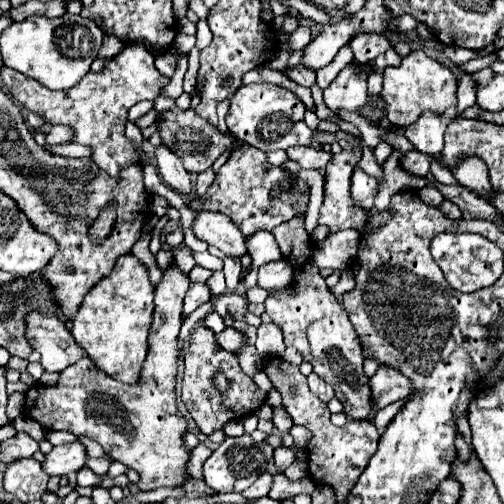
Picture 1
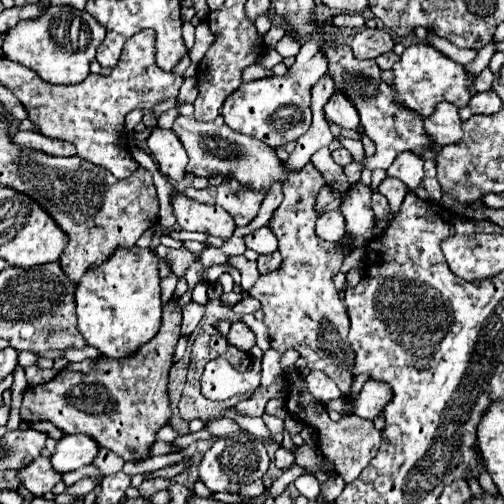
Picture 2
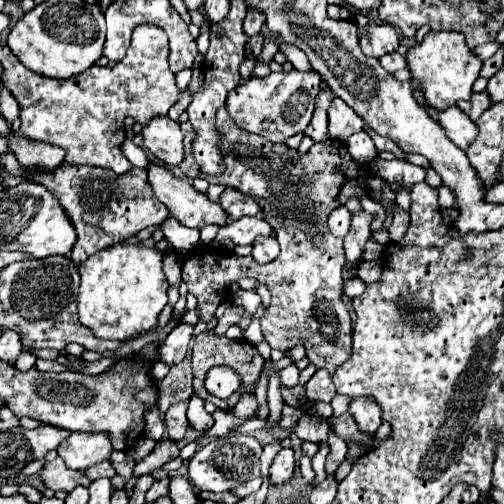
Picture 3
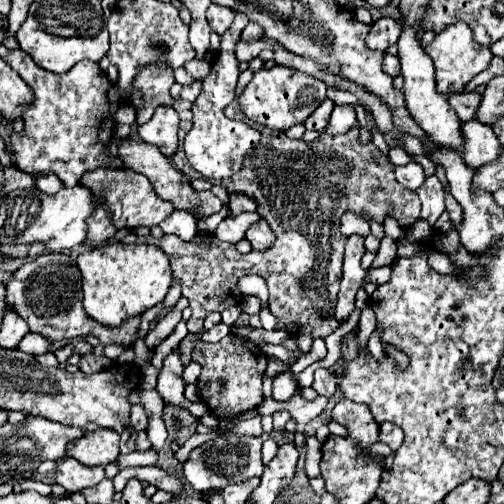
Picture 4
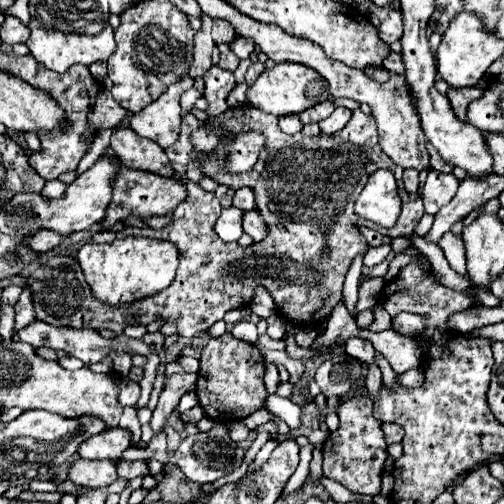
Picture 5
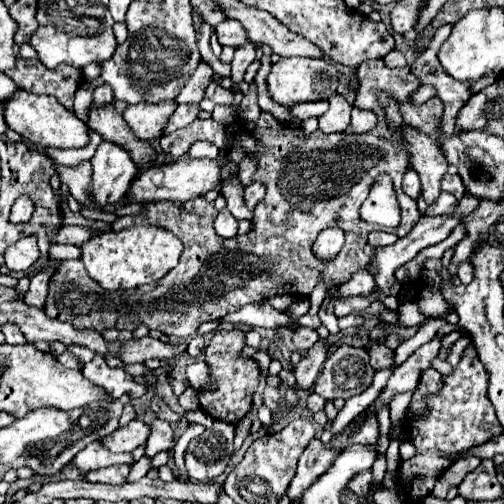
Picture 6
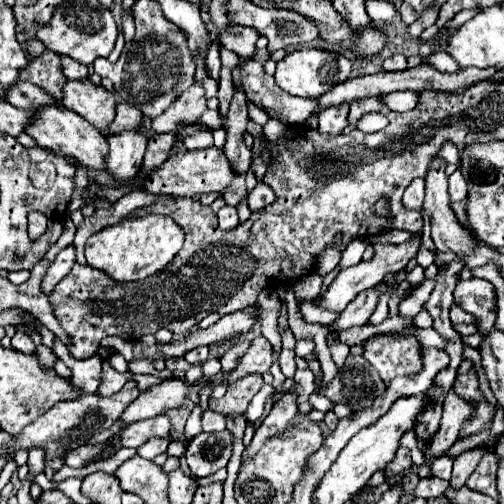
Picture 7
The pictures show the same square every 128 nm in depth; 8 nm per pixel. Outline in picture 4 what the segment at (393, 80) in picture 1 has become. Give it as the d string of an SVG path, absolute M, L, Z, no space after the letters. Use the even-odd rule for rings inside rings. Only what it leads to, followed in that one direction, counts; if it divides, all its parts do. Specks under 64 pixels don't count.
M456 22L452 26L446 26L440 34L436 34L436 38L424 48L424 52L432 58L434 62L434 70L436 70L436 90L442 96L448 94L460 94L464 92L466 84L480 74L482 70L488 68L490 60L492 60L492 52L490 48L482 48L478 50L474 40L472 40L472 30L468 28L468 24L464 22Z

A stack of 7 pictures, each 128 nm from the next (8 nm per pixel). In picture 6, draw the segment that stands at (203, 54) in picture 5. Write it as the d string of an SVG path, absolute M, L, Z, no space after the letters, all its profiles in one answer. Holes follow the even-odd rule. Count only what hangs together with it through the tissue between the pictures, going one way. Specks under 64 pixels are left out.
M202 60L202 62L198 64L196 72L188 78L188 84L186 84L186 86L182 88L182 92L178 94L176 102L180 102L180 104L182 104L182 102L194 102L194 104L198 104L198 102L204 98L204 90L206 90L206 86L208 86L212 74L214 74L212 66Z

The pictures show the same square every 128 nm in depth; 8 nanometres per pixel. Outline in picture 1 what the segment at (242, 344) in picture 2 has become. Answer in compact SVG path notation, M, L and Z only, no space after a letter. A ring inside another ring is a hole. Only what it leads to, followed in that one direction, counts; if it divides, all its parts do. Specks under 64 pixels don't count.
M226 328L224 332L216 334L216 342L228 352L236 352L240 348L240 344L242 344L240 338L244 338L244 336L238 330L234 330L234 328Z

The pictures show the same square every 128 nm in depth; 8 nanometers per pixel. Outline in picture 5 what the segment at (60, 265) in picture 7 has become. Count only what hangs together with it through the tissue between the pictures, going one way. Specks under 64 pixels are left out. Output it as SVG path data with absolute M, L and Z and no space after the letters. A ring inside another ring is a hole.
M24 288L18 302L14 304L16 310L16 332L28 324L32 324L34 320L34 308L32 308L32 300L30 300L30 290Z

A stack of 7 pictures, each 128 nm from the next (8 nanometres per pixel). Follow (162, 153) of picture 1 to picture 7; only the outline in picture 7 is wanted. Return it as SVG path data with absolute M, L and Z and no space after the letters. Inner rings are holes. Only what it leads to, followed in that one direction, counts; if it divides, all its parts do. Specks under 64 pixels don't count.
M118 104L116 118L110 126L110 134L120 134L124 130L138 130L144 122L144 114L132 104Z

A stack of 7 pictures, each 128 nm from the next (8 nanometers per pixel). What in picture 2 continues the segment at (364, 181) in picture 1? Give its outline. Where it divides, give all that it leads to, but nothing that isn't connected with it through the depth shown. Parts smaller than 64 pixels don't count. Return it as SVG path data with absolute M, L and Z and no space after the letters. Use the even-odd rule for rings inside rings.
M358 182L346 192L342 200L342 214L346 218L346 230L352 234L356 246L366 246L372 240L374 230L374 212L370 206L372 188Z

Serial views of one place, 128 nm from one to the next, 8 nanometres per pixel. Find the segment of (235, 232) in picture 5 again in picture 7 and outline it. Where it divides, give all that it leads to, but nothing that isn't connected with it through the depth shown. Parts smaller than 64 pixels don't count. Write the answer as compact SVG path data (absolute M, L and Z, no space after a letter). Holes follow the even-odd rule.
M224 206L218 210L218 226L220 230L232 230L238 226L238 212L234 206Z

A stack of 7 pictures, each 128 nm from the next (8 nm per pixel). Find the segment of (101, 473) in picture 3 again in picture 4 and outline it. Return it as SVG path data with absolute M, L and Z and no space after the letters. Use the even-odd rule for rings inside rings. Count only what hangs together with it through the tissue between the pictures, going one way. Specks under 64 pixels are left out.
M146 450L146 452L130 452L130 454L120 454L120 458L116 460L118 470L124 470L126 466L154 466L158 460L158 454L154 450Z

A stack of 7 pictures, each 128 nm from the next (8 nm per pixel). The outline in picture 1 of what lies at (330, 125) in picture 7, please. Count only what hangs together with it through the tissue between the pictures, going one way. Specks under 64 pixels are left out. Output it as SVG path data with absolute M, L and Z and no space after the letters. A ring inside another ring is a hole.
M368 64L368 66L346 66L338 78L328 86L324 88L322 92L322 98L324 98L324 104L330 108L330 110L350 110L350 112L356 112L360 106L364 106L368 102L368 94L366 94L366 78L368 74L374 72L374 66Z

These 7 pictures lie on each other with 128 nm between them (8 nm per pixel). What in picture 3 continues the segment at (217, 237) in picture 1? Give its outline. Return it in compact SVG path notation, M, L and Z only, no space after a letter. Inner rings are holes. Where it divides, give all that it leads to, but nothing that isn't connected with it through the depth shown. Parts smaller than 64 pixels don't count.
M150 164L148 168L148 182L154 190L154 196L166 204L166 208L170 210L170 216L176 218L180 224L188 226L188 228L204 228L208 224L216 224L216 226L226 226L228 224L228 214L222 210L220 204L212 202L206 194L200 194L188 180L180 180L176 176L172 176L170 170L158 166L158 164Z

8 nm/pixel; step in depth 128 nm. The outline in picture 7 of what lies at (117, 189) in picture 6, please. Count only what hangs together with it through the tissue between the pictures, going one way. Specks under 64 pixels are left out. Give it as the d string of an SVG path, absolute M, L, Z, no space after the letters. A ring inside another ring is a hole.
M122 132L114 136L106 136L108 140L108 174L118 182L132 180L140 166L146 152L148 138L142 132Z

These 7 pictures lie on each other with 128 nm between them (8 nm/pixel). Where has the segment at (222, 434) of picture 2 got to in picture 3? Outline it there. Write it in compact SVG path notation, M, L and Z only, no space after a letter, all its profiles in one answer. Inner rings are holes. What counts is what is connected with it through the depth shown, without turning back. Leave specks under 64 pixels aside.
M192 396L190 404L188 404L188 420L190 420L192 428L196 428L200 432L206 432L214 426L214 418L204 410L204 402L196 396Z

